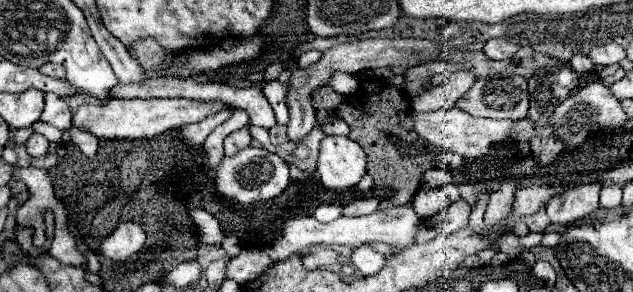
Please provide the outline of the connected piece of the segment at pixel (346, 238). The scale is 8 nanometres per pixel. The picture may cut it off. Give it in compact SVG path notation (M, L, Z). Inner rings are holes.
M390 206L390 208L376 210L374 214L358 216L358 218L340 216L330 224L320 224L312 216L288 216L286 220L282 220L282 230L284 230L282 240L278 240L266 249L270 258L274 262L278 262L278 260L284 260L286 256L292 256L292 254L304 254L304 250L310 250L312 246L318 246L318 244L324 244L324 246L344 244L344 246L358 248L362 244L386 242L386 244L396 244L396 246L408 248L416 240L418 224L420 224L420 218L416 216L416 212L410 206Z

